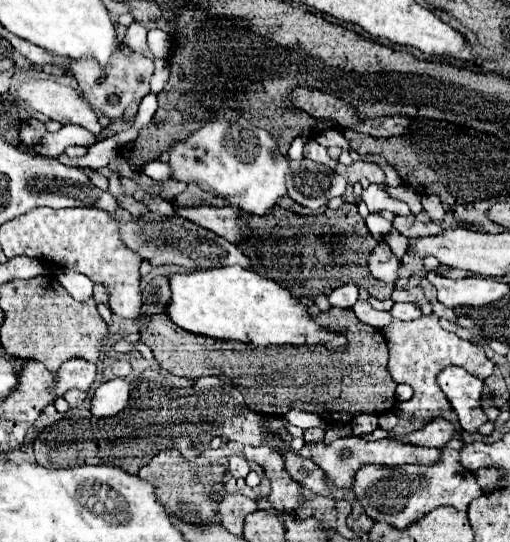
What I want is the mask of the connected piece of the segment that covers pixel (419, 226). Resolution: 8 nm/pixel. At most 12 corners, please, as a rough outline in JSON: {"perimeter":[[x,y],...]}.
{"perimeter":[[395,216],[395,228],[407,238],[437,236],[441,226],[417,216]]}

